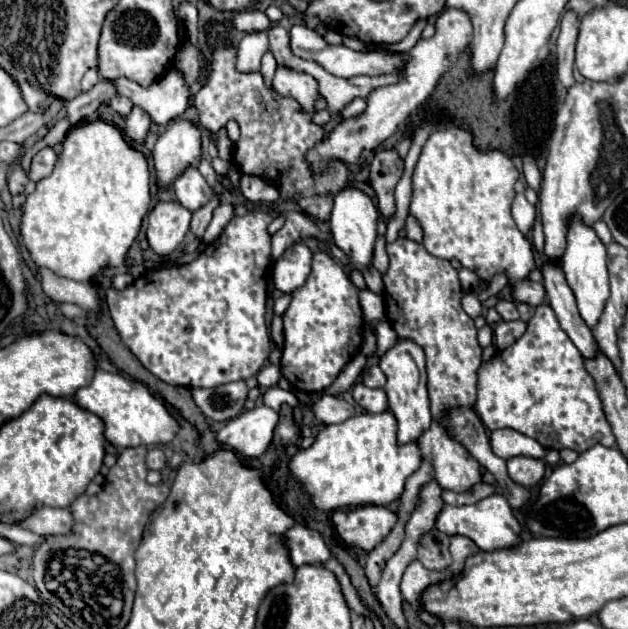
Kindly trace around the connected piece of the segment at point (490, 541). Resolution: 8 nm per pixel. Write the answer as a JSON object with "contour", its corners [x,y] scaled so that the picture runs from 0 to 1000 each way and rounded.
{"contour":[[[785,785],[750,804],[705,801],[702,814],[696,817],[693,839],[712,852],[744,852],[747,859],[753,859],[760,865],[763,874],[775,874],[775,878],[826,865],[826,846],[830,846],[826,830],[814,817],[814,808],[798,785]]]}

